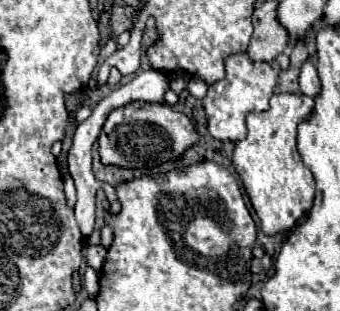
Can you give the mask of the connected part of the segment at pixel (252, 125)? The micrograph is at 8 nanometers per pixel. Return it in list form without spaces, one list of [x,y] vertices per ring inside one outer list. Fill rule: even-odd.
[[[273,94],[271,108],[267,112],[249,114],[247,138],[235,142],[233,166],[243,180],[253,210],[261,220],[261,230],[267,236],[291,230],[313,204],[315,178],[295,146],[297,124],[311,114],[313,104],[313,98],[303,94]]]

